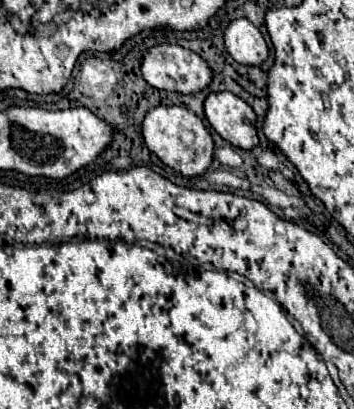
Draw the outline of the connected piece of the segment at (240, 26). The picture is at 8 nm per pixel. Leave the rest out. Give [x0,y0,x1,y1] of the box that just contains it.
[225,19,269,65]

